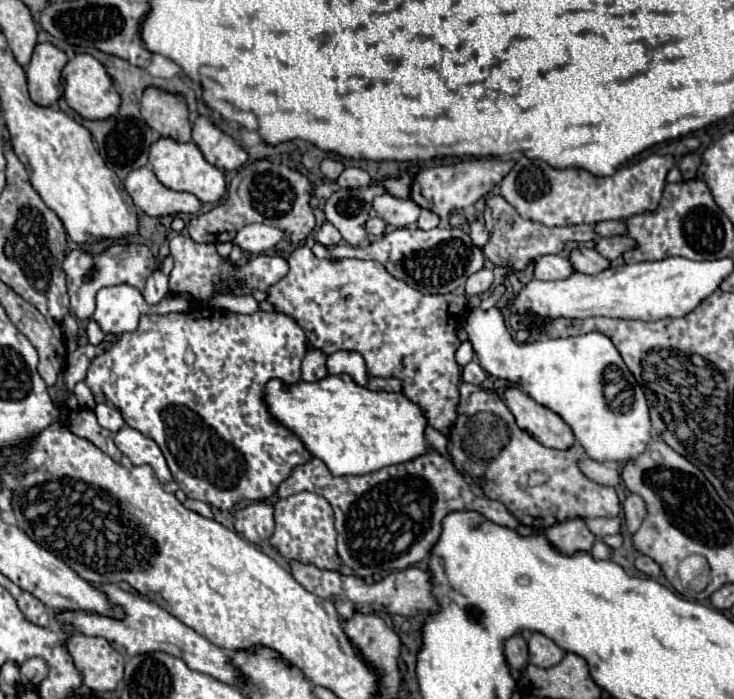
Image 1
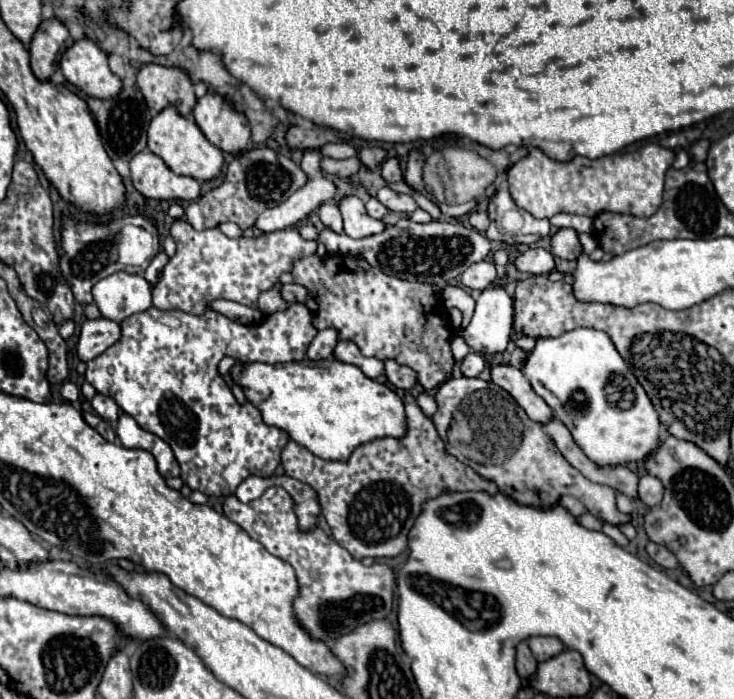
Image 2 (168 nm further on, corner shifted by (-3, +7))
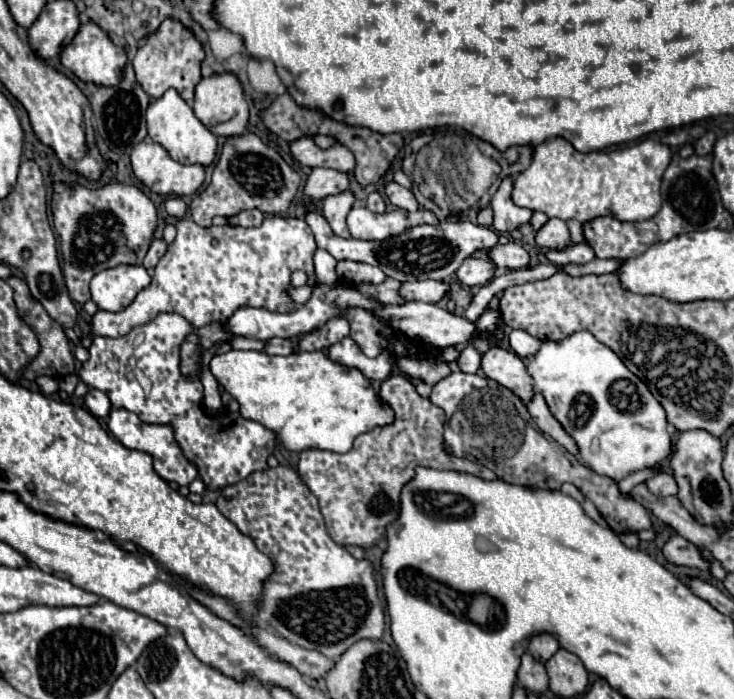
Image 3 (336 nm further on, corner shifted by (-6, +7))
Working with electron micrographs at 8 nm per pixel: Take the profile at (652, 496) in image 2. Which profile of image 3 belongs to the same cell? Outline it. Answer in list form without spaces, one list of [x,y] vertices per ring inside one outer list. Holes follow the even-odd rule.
[[[656,473],[654,477],[650,477],[646,481],[646,485],[658,497],[666,497],[666,495],[676,495],[678,493],[678,487],[676,487],[674,477],[670,473]]]

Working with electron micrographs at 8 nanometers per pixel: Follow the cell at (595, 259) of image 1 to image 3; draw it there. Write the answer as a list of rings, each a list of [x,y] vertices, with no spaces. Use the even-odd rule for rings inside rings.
[[[550,219],[536,235],[536,243],[540,247],[546,247],[546,249],[566,249],[572,245],[572,239],[570,239],[570,231],[568,231],[568,225],[566,221],[562,219]]]

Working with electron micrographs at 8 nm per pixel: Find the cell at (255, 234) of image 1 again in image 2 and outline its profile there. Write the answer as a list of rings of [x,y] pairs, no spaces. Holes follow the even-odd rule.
[[[319,149],[307,151],[303,155],[301,169],[307,175],[307,183],[301,189],[297,189],[287,201],[279,203],[277,207],[265,209],[259,215],[255,225],[261,231],[271,233],[271,231],[279,231],[279,229],[287,229],[291,225],[297,225],[301,219],[305,219],[321,203],[333,199],[337,187],[335,187],[333,181],[329,181],[323,175],[323,171],[319,167],[319,161],[321,161],[321,151]]]

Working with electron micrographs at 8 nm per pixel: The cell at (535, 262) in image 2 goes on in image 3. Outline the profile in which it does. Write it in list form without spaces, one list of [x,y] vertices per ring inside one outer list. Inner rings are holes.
[[[510,241],[508,245],[498,243],[496,247],[492,247],[490,259],[502,269],[526,269],[530,265],[530,253],[514,241]]]

